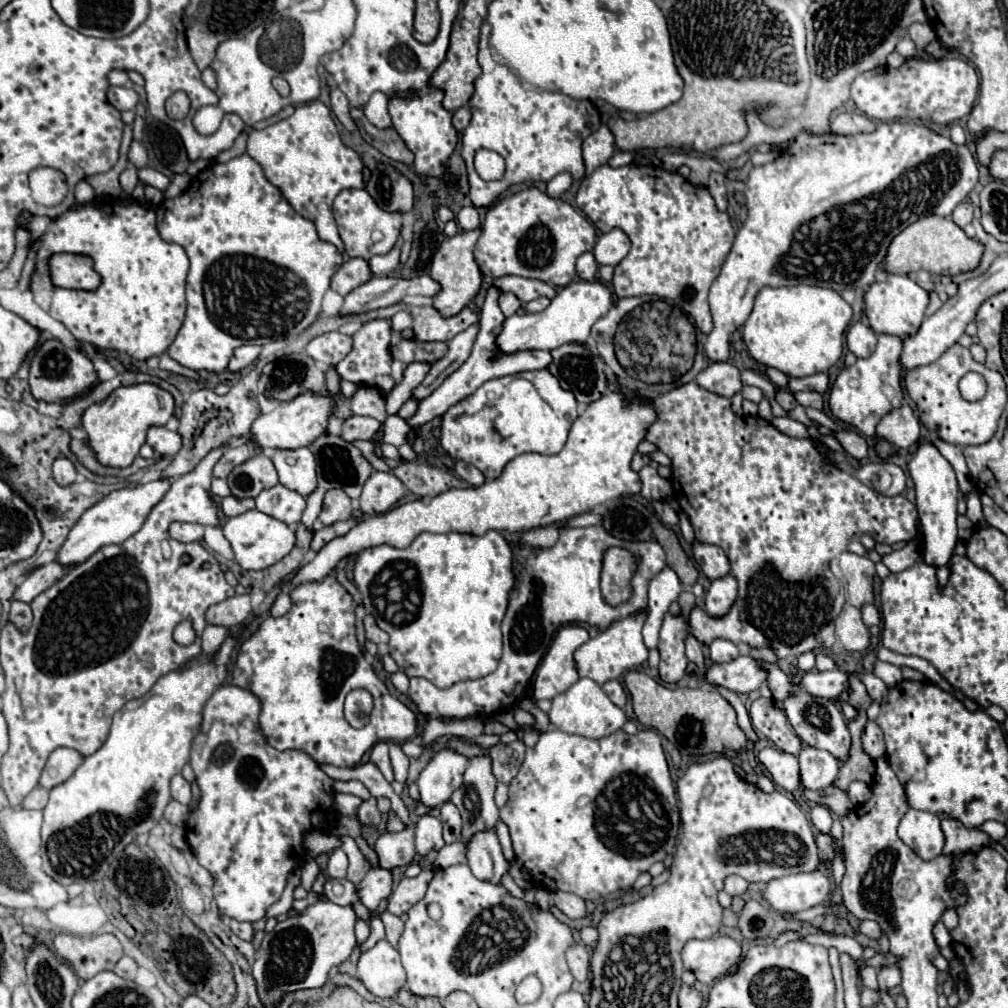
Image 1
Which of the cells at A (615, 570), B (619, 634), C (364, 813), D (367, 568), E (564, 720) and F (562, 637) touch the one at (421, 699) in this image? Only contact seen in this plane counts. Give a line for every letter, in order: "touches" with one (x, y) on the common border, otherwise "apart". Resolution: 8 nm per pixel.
A: touches (630, 579)
B: touches (623, 617)
C: apart
D: touches (501, 633)
E: apart
F: touches (550, 644)

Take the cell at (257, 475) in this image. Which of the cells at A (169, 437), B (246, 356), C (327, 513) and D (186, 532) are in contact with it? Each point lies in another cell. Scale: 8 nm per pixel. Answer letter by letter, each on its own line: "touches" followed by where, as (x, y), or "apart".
A: apart
B: apart
C: apart
D: apart

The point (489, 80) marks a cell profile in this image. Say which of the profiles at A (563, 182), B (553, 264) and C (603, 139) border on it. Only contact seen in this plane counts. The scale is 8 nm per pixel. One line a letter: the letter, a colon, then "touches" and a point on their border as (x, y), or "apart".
A: touches (560, 173)
B: touches (496, 199)
C: touches (582, 149)

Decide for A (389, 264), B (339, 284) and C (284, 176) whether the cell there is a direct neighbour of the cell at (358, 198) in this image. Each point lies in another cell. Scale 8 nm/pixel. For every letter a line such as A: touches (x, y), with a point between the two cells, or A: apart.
A: touches (389, 250)
B: touches (359, 257)
C: touches (333, 202)

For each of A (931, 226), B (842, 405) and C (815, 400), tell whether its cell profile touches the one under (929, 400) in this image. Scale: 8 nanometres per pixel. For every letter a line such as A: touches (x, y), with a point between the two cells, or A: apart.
A: apart
B: touches (902, 386)
C: apart

